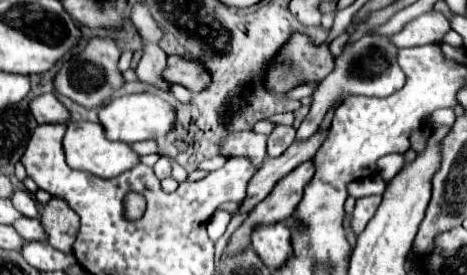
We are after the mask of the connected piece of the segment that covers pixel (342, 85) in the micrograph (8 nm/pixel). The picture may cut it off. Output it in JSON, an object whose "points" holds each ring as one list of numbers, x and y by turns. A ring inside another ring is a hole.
{"points":[[363,36,363,38,357,40,355,44,347,46,347,48,341,52,341,56,335,60,333,72,331,72,325,80,321,80,317,92,313,94,311,110,309,110,307,118,301,122,301,126,297,128,295,140,301,142,301,140,311,138,311,136,317,132,317,128,319,128,325,112,331,108,331,104,333,104,339,96,347,98,349,94,363,94,363,96,385,98,385,96,389,96,389,94,401,90,403,84,405,84,405,74,403,74,403,70,397,66,395,56,397,56,397,48,387,40,387,36]]}

